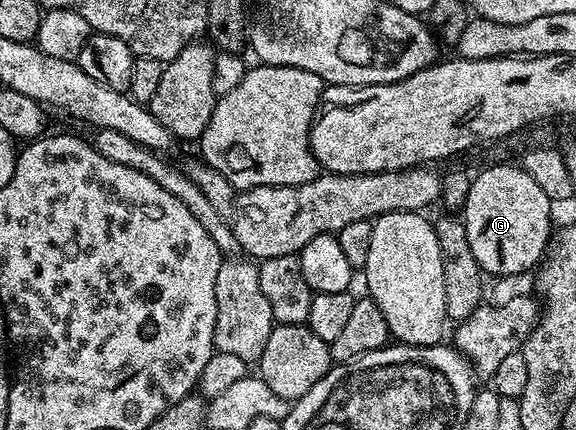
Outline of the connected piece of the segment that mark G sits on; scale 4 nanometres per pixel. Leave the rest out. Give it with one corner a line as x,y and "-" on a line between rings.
496,164
473,175
462,209
470,250
474,250
481,272
489,277
520,276
527,268
535,269
543,261
554,232
553,201
546,198
530,174
512,164

